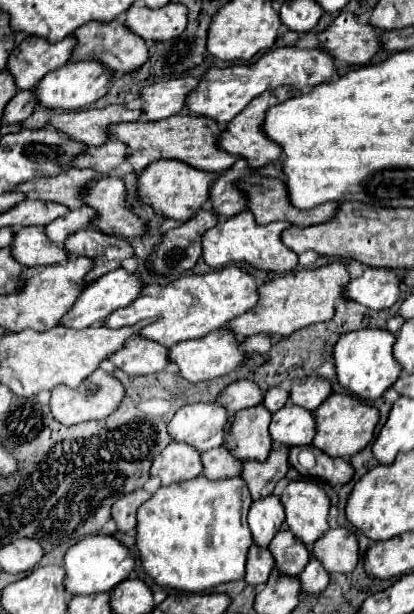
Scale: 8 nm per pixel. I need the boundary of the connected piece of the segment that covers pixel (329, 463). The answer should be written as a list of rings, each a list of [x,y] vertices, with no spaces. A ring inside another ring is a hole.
[[[307,446],[309,452],[313,452],[315,456],[315,466],[311,470],[303,468],[299,462],[297,462],[297,454],[299,450],[297,448],[291,448],[289,450],[289,464],[293,468],[299,470],[299,474],[303,476],[309,476],[309,478],[317,478],[317,480],[323,480],[331,486],[341,486],[341,484],[347,484],[351,478],[353,478],[353,468],[349,462],[345,462],[343,458],[331,458],[327,456],[325,452],[321,450],[315,450],[313,446]]]

